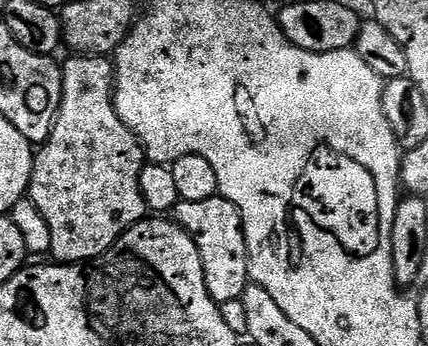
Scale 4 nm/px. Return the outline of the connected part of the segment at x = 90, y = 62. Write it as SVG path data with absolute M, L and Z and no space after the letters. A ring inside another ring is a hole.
M70 55L62 65L62 102L50 138L37 146L30 176L28 200L52 231L49 256L55 262L77 265L104 255L122 235L147 216L140 195L142 144L120 119L114 106L114 63L106 55Z

